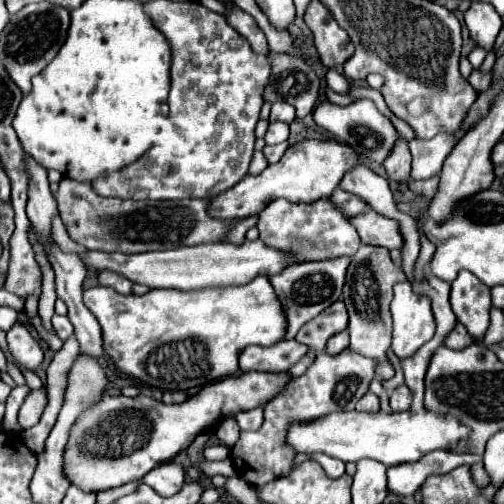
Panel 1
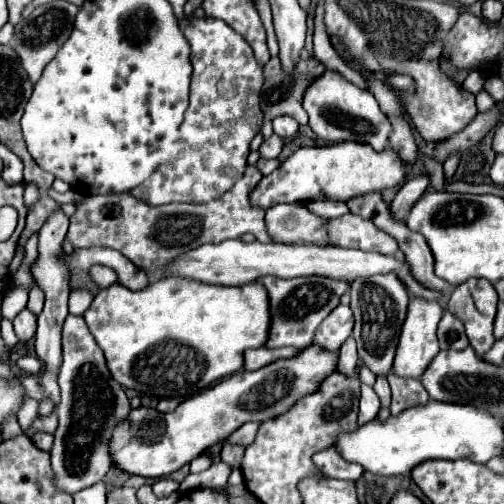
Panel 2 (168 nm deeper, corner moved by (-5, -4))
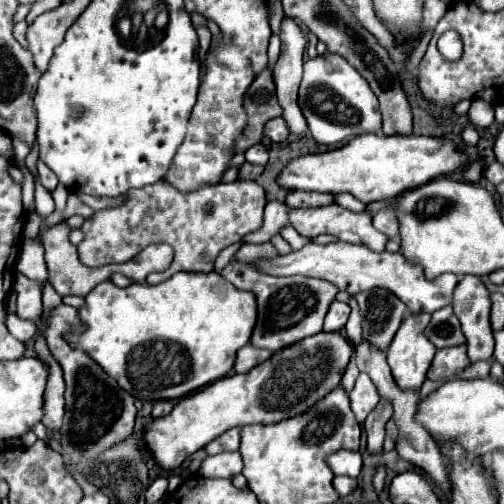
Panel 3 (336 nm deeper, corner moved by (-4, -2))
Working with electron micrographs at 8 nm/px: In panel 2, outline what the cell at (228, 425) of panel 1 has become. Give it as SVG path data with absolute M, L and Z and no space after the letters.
M223 444L223 450L221 450L221 460L227 462L229 466L233 468L239 468L241 466L241 458L243 458L243 452L245 452L245 446L239 446L239 444Z

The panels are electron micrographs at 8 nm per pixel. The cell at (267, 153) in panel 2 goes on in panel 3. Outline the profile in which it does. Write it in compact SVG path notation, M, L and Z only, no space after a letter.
M254 144L244 152L244 158L250 164L262 164L264 166L268 162L268 148L264 144Z

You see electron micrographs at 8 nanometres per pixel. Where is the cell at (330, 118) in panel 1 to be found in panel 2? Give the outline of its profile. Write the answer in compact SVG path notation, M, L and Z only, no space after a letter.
M327 70L321 78L317 78L303 96L303 108L309 114L311 130L325 142L341 142L341 140L361 142L371 144L377 152L389 146L391 122L381 112L375 96L367 90L353 86L339 72Z

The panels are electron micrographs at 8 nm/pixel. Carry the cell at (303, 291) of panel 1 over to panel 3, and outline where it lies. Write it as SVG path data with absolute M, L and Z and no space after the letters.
M230 262L220 274L226 280L230 280L238 290L254 292L258 304L258 318L256 318L250 344L272 352L318 334L322 330L322 322L328 312L328 306L338 294L338 288L332 282L308 278L308 276L288 276L288 278L268 276L252 264Z

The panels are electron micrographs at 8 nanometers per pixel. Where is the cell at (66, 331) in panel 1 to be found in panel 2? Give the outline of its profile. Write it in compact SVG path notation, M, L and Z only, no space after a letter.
M67 316L63 324L63 364L59 368L61 400L55 408L59 426L55 430L55 442L51 448L51 468L55 474L55 486L61 492L75 494L87 486L99 482L109 470L111 460L107 454L107 442L113 428L127 418L131 406L125 390L113 380L103 350L95 344L83 316Z

